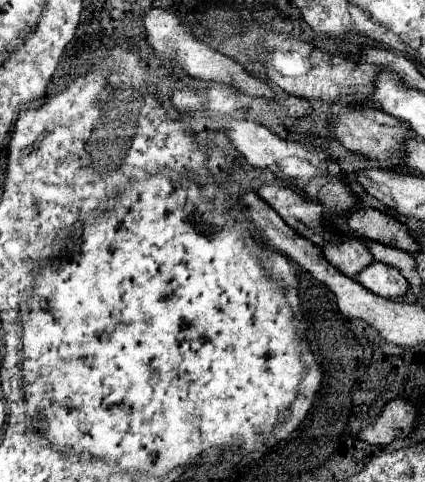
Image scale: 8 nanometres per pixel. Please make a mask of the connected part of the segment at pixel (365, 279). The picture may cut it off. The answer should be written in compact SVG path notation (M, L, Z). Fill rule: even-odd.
M372 261L364 267L364 271L354 275L354 279L380 297L402 297L408 291L408 281L404 275L396 267L380 261Z

